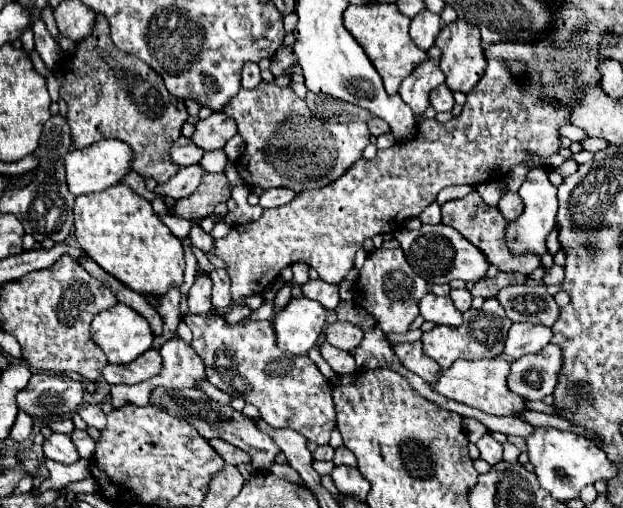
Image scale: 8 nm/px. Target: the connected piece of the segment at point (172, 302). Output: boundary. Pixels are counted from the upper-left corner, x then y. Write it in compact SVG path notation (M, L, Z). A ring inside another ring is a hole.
M174 286L170 288L164 296L162 296L162 304L158 306L158 312L164 320L164 334L160 338L154 340L154 348L160 348L168 338L176 336L176 326L180 322L180 310L178 310L178 302L180 302L180 288Z

